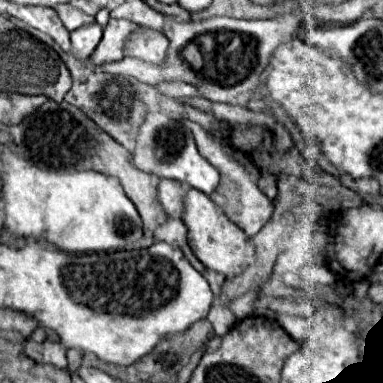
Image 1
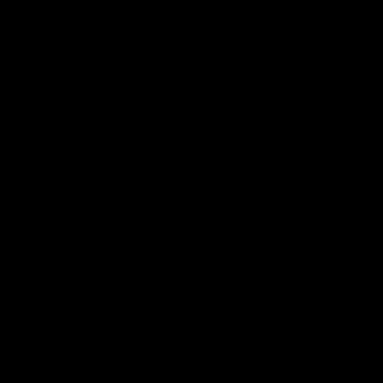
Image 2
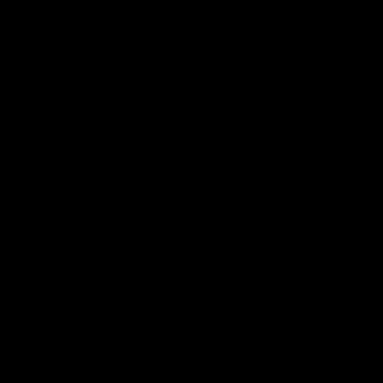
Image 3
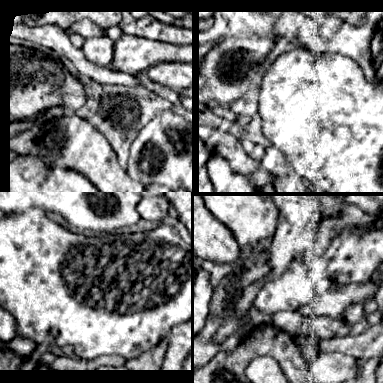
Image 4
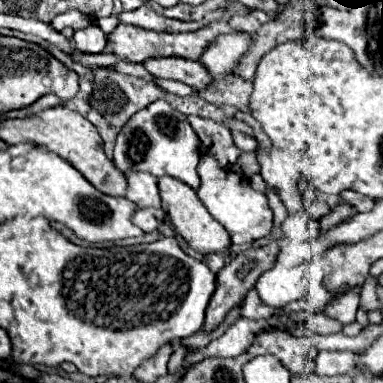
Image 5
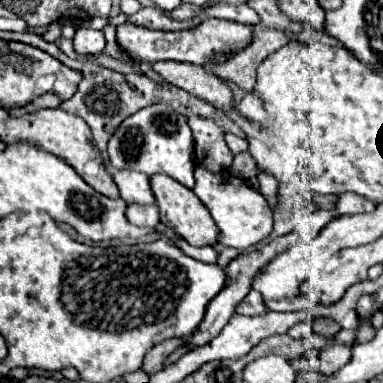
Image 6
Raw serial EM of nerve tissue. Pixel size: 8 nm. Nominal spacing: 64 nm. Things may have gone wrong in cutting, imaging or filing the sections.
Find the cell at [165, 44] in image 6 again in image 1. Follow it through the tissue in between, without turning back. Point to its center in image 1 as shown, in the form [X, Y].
[110, 50]

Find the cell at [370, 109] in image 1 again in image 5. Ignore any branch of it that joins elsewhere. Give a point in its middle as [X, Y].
[345, 129]

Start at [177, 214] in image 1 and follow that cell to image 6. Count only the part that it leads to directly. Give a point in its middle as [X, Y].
[133, 187]

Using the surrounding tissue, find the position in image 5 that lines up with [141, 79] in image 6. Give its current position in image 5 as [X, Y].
[141, 79]

